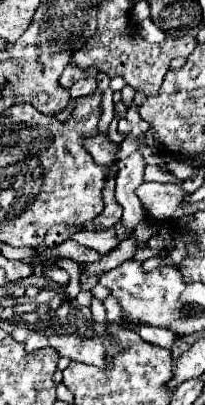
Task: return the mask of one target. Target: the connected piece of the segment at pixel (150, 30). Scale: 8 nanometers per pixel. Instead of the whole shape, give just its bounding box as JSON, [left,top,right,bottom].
[139,18,167,42]

